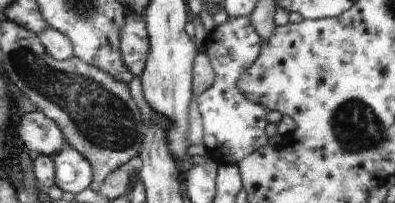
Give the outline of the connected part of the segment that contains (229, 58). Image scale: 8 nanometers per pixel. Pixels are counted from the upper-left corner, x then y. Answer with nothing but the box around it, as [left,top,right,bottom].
[198,17,269,166]

